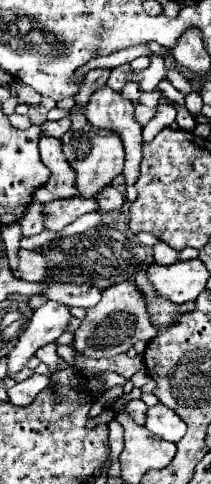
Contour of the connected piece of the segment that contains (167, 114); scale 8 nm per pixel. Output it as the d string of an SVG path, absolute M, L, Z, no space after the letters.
M160 103L160 105L156 107L156 115L154 115L154 117L146 123L146 127L144 127L144 141L150 141L160 129L170 127L170 125L174 123L174 119L176 119L176 109L170 107L170 105Z

